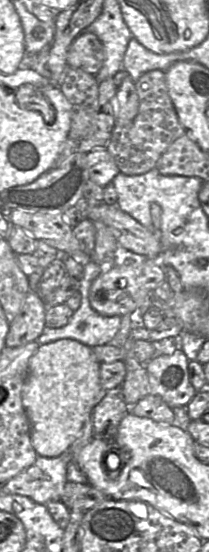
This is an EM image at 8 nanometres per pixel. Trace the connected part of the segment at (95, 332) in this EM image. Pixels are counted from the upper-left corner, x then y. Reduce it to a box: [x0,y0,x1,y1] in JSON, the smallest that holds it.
[36,260,121,347]

